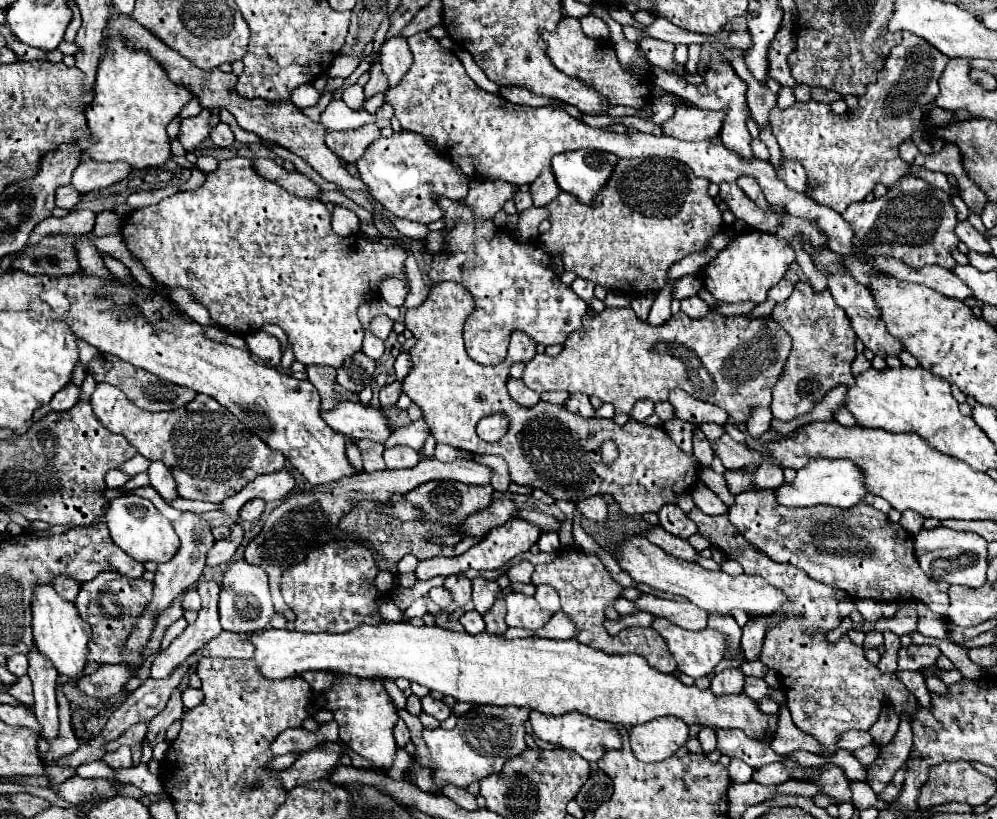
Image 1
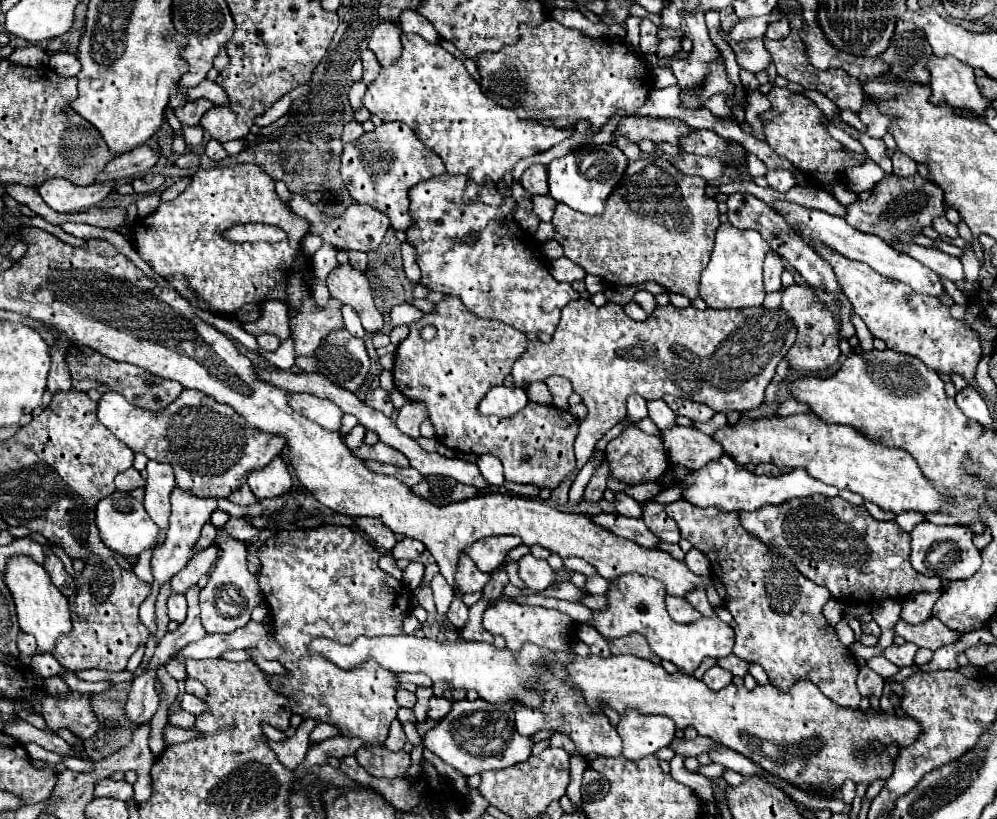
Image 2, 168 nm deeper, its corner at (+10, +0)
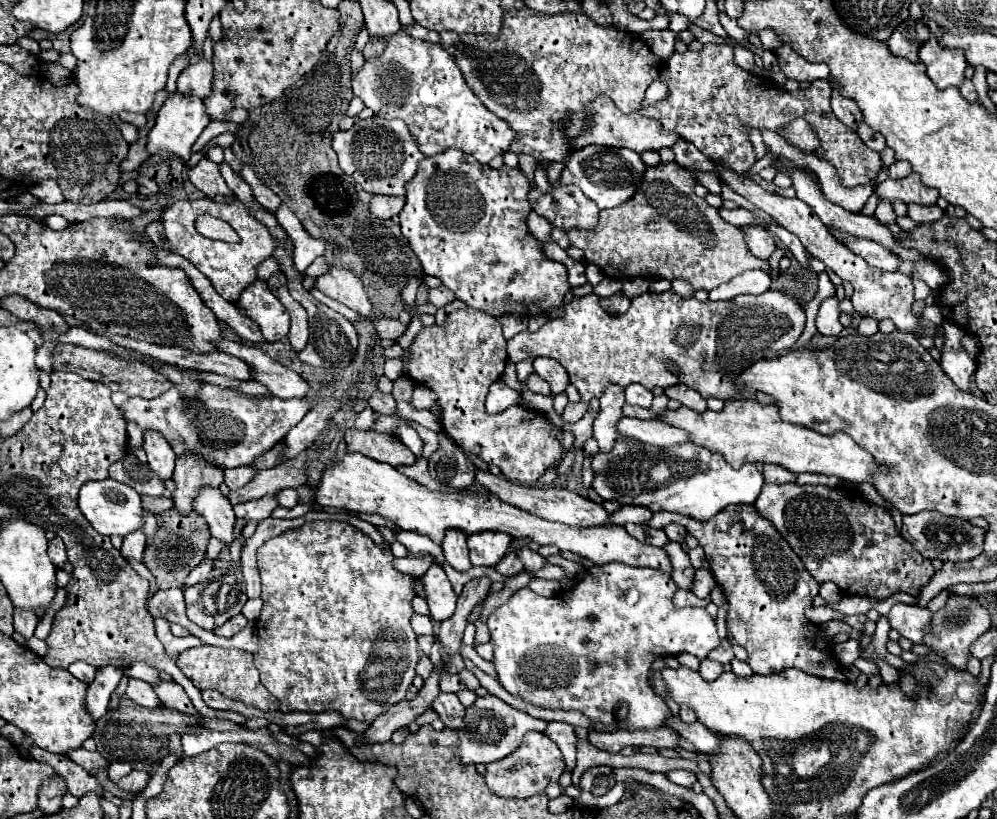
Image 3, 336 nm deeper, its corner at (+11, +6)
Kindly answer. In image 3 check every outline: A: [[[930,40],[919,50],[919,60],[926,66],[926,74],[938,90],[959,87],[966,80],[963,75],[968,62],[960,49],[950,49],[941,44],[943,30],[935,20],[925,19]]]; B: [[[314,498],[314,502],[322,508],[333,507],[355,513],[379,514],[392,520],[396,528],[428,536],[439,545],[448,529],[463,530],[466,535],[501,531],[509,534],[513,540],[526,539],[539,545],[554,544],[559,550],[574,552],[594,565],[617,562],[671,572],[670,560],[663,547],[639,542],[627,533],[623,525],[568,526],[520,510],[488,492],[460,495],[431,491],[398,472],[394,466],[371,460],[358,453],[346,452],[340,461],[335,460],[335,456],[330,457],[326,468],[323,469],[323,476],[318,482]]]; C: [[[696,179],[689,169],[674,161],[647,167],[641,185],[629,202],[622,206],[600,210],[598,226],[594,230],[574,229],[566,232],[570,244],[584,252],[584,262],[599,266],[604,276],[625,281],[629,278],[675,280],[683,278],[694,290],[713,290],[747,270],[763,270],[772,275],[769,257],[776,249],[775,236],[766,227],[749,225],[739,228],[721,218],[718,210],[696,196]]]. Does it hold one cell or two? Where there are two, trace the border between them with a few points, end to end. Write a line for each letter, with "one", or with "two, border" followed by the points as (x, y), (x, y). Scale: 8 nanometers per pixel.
A: one
B: one
C: two, border (741, 228), (746, 246), (761, 260), (767, 261)

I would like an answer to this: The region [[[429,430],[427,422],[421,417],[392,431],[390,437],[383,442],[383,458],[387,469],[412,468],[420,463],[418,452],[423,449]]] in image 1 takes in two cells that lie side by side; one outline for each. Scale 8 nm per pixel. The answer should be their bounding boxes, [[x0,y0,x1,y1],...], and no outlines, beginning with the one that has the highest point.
[[383,417,430,452],[383,445,421,469]]

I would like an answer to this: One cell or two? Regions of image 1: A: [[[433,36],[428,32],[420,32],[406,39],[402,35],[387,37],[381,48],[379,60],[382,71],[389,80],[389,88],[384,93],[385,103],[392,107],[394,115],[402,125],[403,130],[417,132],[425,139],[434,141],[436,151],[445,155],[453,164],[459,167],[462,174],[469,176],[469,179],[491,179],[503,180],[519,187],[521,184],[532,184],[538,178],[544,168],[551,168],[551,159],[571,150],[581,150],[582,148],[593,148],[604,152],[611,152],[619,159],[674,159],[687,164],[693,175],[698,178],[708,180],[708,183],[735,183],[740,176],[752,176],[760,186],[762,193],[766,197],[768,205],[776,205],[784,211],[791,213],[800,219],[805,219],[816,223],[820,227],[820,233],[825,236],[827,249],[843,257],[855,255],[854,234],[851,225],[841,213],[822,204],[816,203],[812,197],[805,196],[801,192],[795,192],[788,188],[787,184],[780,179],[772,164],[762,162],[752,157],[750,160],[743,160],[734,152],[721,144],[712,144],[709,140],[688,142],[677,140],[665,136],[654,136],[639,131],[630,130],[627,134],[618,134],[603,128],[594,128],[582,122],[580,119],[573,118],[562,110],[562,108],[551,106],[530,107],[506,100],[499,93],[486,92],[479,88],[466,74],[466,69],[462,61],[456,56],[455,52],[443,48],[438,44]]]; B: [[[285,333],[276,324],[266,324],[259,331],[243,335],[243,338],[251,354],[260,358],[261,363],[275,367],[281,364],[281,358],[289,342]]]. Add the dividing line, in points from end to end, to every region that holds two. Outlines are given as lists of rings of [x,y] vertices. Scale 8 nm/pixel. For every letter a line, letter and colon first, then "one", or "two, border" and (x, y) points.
A: two, border (407, 39), (409, 50), (412, 54), (411, 64), (401, 78), (393, 86), (389, 87)
B: two, border (259, 330), (272, 334), (281, 344), (283, 352)

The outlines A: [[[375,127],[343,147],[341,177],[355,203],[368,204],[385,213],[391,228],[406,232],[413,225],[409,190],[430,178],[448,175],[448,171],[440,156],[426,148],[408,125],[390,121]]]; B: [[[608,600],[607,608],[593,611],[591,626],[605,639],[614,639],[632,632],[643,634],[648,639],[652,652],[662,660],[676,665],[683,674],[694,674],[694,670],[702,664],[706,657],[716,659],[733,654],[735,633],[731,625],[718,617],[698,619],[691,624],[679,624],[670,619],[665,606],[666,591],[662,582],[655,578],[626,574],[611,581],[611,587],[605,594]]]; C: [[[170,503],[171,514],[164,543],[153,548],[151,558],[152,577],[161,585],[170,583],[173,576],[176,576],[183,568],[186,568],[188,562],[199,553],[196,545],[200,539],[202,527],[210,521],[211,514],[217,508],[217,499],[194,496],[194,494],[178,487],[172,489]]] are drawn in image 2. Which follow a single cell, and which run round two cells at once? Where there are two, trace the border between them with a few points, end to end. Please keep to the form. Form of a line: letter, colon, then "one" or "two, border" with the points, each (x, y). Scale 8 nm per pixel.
A: one
B: one
C: one

